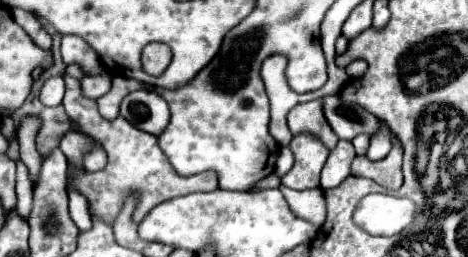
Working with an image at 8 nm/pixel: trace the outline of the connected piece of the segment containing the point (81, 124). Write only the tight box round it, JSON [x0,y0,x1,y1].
[64,74,208,222]

